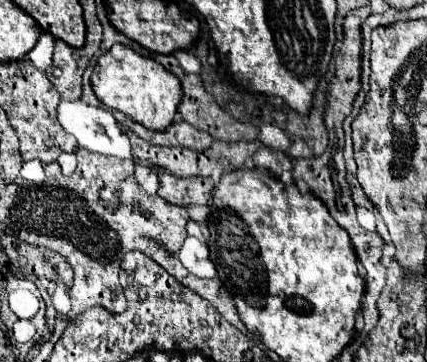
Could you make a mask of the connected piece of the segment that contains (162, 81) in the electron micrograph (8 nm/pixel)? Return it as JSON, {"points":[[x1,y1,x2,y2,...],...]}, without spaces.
{"points":[[115,43,97,59,91,83,95,95,103,105,129,115,133,121,153,131,163,131,167,129,167,125,173,123,177,107,183,99,181,81,171,71,121,43]]}

